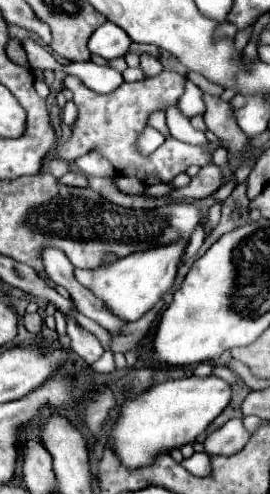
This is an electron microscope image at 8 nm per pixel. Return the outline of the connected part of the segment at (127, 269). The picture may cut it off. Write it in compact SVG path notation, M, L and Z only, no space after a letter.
M178 240L168 246L158 246L158 248L134 252L126 258L120 258L118 262L114 262L110 266L100 266L94 270L76 268L74 276L78 278L78 282L82 286L92 290L94 296L102 298L114 314L132 322L132 320L142 318L174 286L178 266L180 266L186 246L188 246L188 242Z

